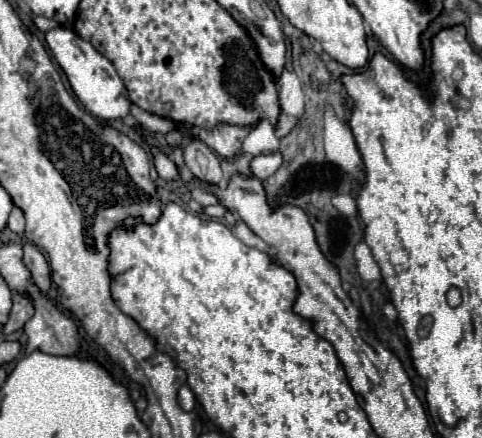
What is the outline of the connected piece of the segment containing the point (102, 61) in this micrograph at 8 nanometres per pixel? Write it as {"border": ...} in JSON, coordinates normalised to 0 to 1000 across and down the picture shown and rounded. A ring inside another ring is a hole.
{"border":[[[131,62],[98,71],[93,94],[98,94],[114,139],[135,162],[151,212],[160,217],[160,226],[176,240],[176,249],[189,263],[197,263],[205,272],[218,272],[218,276],[230,276],[230,272],[251,272],[268,258],[272,231],[268,231],[263,203],[259,203],[251,176],[243,171],[239,153],[230,148],[230,139],[222,130],[214,130],[205,116],[197,116],[197,107],[193,107],[193,130],[180,130],[172,121],[172,89],[156,71],[143,71],[143,66],[131,66]]]}

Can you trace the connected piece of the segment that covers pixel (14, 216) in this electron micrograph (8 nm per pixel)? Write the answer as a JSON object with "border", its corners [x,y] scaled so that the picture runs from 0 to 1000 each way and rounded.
{"border":[[[31,473],[31,477],[19,486],[15,518],[19,518],[27,532],[48,532],[48,523],[52,523],[52,495],[48,495],[48,482],[44,482],[39,473]]]}

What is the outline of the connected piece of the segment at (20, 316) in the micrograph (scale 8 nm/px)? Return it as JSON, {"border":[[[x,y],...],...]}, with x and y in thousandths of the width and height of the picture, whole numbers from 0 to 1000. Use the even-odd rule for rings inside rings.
{"border":[[[31,669],[27,674],[27,705],[19,715],[19,733],[6,747],[6,760],[23,765],[23,760],[39,756],[64,724],[68,724],[68,696],[64,696],[64,687],[56,678]]]}

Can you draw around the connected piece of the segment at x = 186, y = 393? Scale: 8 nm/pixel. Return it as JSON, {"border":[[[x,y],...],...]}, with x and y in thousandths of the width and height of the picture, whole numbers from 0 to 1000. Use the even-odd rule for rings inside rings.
{"border":[[[380,879],[371,888],[371,925],[380,925],[384,938],[400,938],[400,929],[405,929],[405,902],[392,888],[392,879]]]}

